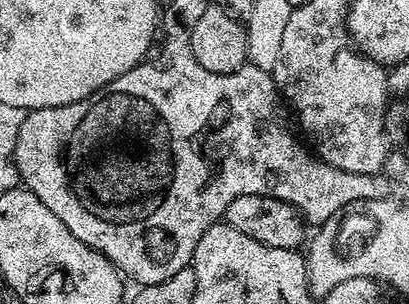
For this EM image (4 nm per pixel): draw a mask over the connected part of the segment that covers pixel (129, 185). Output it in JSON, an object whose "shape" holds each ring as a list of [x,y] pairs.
{"shape":[[[188,36],[170,39],[168,47],[157,58],[151,58],[130,68],[130,72],[118,76],[110,84],[106,84],[103,90],[94,92],[74,104],[27,111],[16,141],[16,171],[20,173],[20,182],[30,192],[34,192],[34,196],[38,196],[38,200],[42,200],[42,204],[46,204],[46,208],[50,208],[50,212],[54,212],[54,216],[58,216],[58,220],[62,220],[62,224],[66,224],[66,228],[70,228],[70,232],[78,236],[78,240],[82,240],[90,248],[106,255],[125,279],[133,278],[140,286],[149,286],[174,276],[174,272],[189,269],[194,248],[198,248],[198,240],[202,240],[202,232],[206,232],[206,228],[210,228],[215,222],[221,221],[225,217],[230,202],[243,194],[260,194],[262,197],[272,197],[288,202],[296,212],[303,215],[308,222],[309,220],[314,222],[313,224],[321,224],[339,215],[343,206],[348,206],[359,198],[360,202],[372,198],[387,199],[389,197],[390,184],[385,177],[335,170],[331,164],[323,162],[313,153],[303,141],[300,143],[292,135],[292,130],[288,127],[289,115],[286,113],[285,103],[269,71],[246,64],[241,70],[235,70],[232,74],[210,72],[202,68],[202,64],[198,64],[192,51],[192,39]]]}

